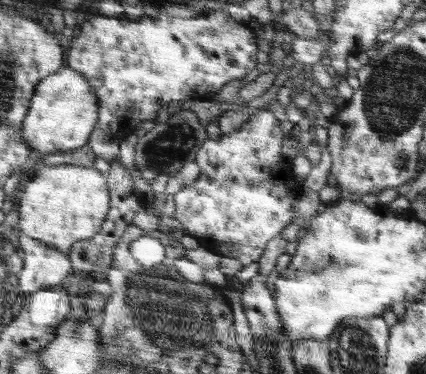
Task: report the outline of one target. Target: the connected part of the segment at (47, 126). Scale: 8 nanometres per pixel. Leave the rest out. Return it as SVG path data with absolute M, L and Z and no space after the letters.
M65 66L40 82L34 98L31 99L31 108L23 122L23 138L29 143L37 157L49 154L69 154L71 150L79 149L89 142L93 130L98 128L98 122L99 97L96 96L91 83L83 73Z

